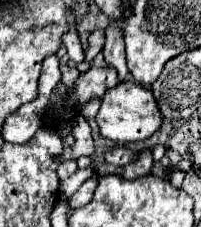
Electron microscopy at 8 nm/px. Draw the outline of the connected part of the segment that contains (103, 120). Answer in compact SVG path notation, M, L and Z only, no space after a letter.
M124 81L122 85L116 85L106 91L106 97L102 97L100 111L96 115L96 123L100 127L102 137L126 145L132 141L142 141L142 139L152 137L162 125L162 113L154 101L150 89L136 85L132 81Z

